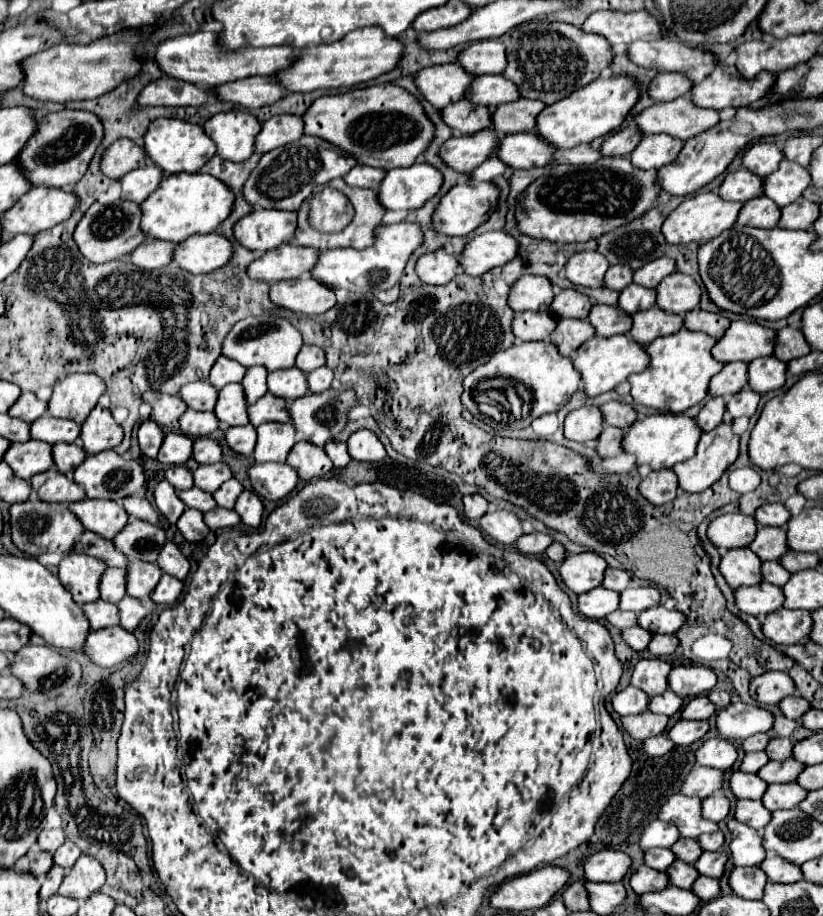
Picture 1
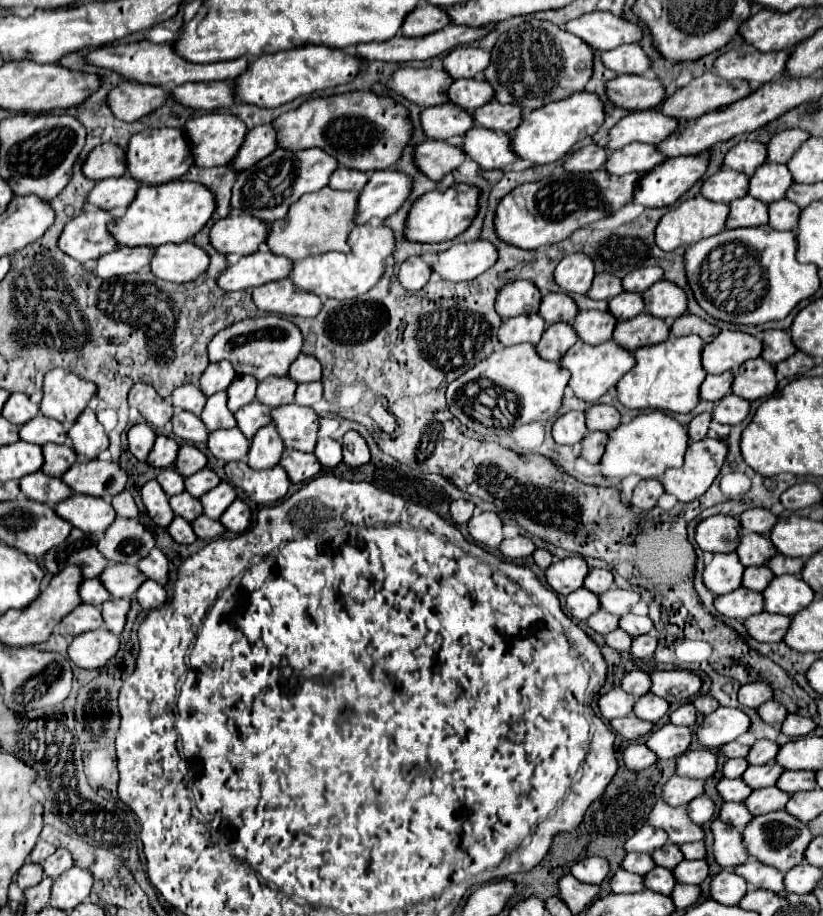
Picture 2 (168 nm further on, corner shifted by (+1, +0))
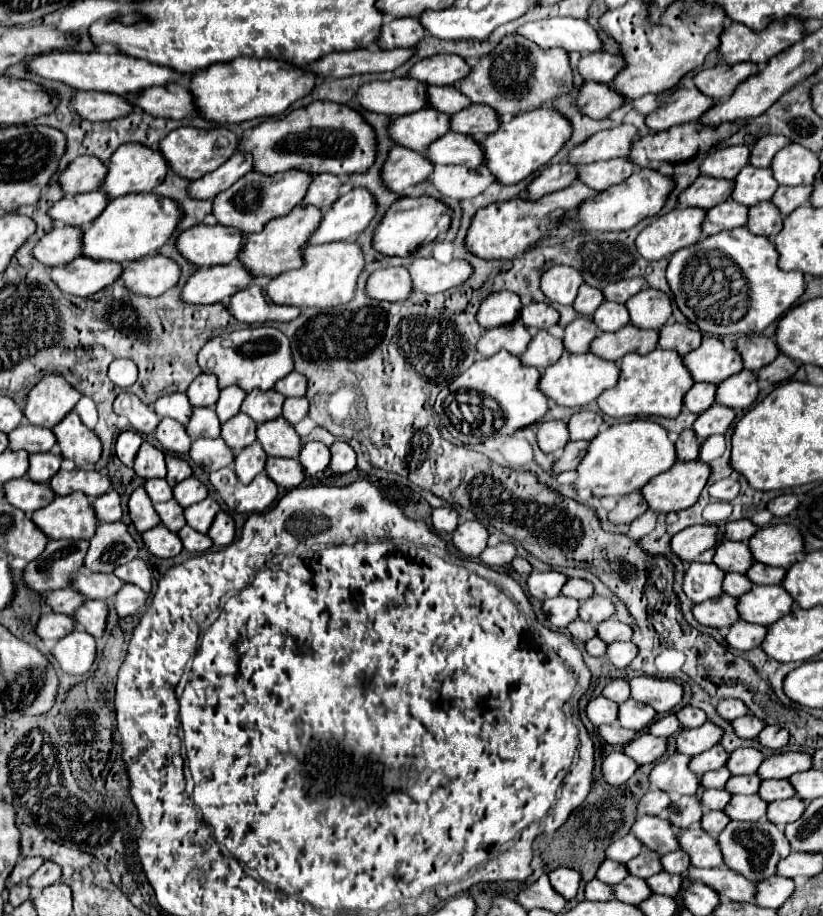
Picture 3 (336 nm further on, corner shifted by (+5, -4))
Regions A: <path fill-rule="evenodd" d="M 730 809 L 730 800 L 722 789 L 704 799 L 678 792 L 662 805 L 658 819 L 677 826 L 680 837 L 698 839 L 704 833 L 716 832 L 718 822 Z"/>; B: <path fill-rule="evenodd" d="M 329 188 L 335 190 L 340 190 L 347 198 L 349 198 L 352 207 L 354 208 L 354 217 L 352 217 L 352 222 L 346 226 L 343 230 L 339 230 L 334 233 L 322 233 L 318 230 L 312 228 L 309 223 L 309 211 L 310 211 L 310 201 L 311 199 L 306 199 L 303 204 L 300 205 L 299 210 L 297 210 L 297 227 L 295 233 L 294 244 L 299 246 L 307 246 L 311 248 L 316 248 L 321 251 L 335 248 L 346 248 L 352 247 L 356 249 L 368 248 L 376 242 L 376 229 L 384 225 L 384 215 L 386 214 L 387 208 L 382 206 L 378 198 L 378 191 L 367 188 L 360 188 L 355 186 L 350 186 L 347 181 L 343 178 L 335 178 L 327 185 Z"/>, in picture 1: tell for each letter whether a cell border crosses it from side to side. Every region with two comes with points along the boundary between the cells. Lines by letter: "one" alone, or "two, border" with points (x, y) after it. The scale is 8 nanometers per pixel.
A: two, border (703, 799), (701, 801), (702, 813), (717, 823)
B: one

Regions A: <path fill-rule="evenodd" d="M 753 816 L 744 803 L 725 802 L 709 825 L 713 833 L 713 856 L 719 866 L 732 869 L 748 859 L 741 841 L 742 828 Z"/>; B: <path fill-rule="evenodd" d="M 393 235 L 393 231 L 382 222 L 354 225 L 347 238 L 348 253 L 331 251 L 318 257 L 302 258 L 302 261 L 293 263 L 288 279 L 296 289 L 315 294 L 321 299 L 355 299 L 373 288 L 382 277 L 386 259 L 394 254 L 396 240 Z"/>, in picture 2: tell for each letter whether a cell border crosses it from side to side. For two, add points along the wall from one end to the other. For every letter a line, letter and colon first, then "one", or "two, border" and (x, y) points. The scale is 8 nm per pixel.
A: two, border (717, 816), (720, 821), (733, 825), (740, 830)
B: one

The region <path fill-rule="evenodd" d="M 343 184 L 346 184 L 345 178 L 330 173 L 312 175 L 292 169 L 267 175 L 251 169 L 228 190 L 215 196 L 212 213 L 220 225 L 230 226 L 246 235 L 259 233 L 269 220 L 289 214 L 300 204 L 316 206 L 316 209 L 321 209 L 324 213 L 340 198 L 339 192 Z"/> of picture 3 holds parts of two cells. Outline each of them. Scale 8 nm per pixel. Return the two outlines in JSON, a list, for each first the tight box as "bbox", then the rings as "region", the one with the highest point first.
[{"bbox":[212,169,312,235],"region":[[[251,169],[251,172],[239,178],[228,190],[215,196],[212,213],[220,225],[230,226],[246,235],[259,233],[269,220],[285,216],[300,205],[311,182],[312,174],[303,170],[292,169],[267,175]]]},{"bbox":[301,174,346,213],"region":[[[335,174],[312,175],[311,185],[309,185],[307,195],[301,204],[316,206],[316,209],[321,209],[324,213],[340,198],[339,192],[341,192],[343,184],[346,184],[345,178],[335,176]]]}]

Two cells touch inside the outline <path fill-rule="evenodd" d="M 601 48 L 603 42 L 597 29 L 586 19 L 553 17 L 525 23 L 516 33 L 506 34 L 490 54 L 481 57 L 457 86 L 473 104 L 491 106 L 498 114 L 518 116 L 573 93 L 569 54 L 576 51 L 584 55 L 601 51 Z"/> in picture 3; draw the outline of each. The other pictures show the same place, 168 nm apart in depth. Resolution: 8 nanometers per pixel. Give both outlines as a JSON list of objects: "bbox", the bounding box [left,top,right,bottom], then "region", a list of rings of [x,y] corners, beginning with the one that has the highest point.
[{"bbox":[516,17,603,55],"region":[[[553,17],[525,23],[516,33],[544,49],[559,47],[566,52],[576,51],[584,55],[603,48],[597,29],[586,19],[575,17]]]},{"bbox":[457,33,574,116],"region":[[[518,33],[506,34],[457,86],[473,104],[491,106],[498,114],[518,116],[543,105],[549,106],[559,96],[573,93],[574,77],[569,54],[559,47],[541,48]]]}]

